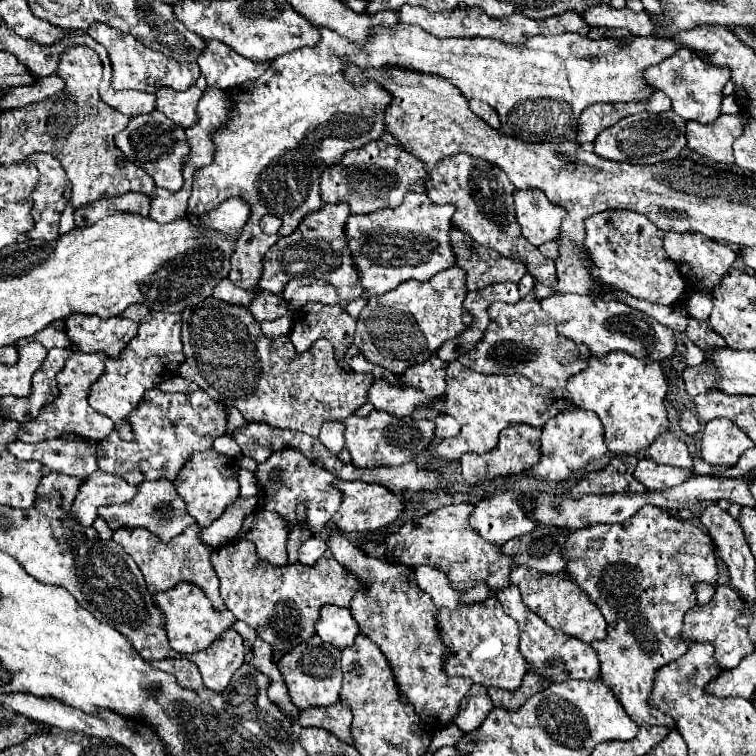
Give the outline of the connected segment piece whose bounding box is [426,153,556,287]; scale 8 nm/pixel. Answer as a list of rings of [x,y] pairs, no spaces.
[[[456,153],[452,157],[444,157],[440,165],[436,165],[432,171],[432,177],[428,179],[428,197],[436,203],[454,203],[456,213],[452,219],[452,225],[464,233],[468,233],[476,243],[490,245],[498,253],[504,253],[504,257],[520,257],[524,265],[528,267],[528,273],[544,283],[544,285],[556,285],[556,269],[552,267],[554,261],[544,257],[538,247],[530,245],[526,237],[522,235],[520,225],[516,223],[516,209],[512,193],[516,187],[510,183],[506,173],[498,169],[496,165],[472,157],[468,153]]]

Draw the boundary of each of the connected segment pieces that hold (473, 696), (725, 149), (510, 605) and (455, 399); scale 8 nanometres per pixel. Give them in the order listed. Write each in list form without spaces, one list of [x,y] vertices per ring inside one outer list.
[[[472,685],[468,695],[464,697],[462,701],[462,709],[460,709],[460,715],[456,717],[456,725],[468,733],[472,729],[476,729],[484,717],[488,717],[488,713],[494,709],[492,705],[492,699],[488,697],[488,691],[484,685]]]
[[[720,115],[712,125],[690,121],[686,139],[692,151],[732,165],[732,143],[740,133],[744,133],[744,121],[740,121],[740,115]]]
[[[510,585],[496,593],[496,599],[502,603],[504,613],[516,619],[518,623],[518,639],[520,639],[520,653],[524,655],[530,669],[536,669],[538,673],[544,673],[548,681],[568,681],[568,679],[596,679],[600,675],[600,661],[596,657],[596,651],[576,639],[568,637],[564,633],[556,633],[552,627],[548,627],[532,609],[528,609],[522,603],[520,589],[516,585]]]
[[[452,361],[446,369],[446,383],[448,397],[444,399],[444,405],[420,405],[420,409],[434,409],[438,413],[444,409],[462,425],[458,437],[442,439],[436,445],[436,453],[444,461],[458,461],[464,453],[488,453],[496,445],[502,429],[516,423],[544,427],[548,419],[556,417],[572,405],[566,389],[546,389],[534,385],[524,375],[480,375],[460,365],[460,361]]]

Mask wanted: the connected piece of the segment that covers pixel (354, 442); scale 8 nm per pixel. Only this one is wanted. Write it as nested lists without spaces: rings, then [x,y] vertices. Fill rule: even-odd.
[[[374,409],[368,417],[348,417],[346,425],[346,447],[352,455],[352,463],[362,469],[376,467],[400,467],[412,459],[416,459],[432,441],[436,423],[430,419],[414,419],[414,417],[394,417],[390,413]]]

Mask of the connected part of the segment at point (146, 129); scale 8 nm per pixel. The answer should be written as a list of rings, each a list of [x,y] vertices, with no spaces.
[[[160,111],[132,117],[128,127],[115,136],[115,144],[134,165],[140,165],[140,169],[144,169],[154,179],[156,187],[168,191],[178,191],[182,187],[182,169],[186,165],[190,145],[186,141],[184,129],[164,117]]]

